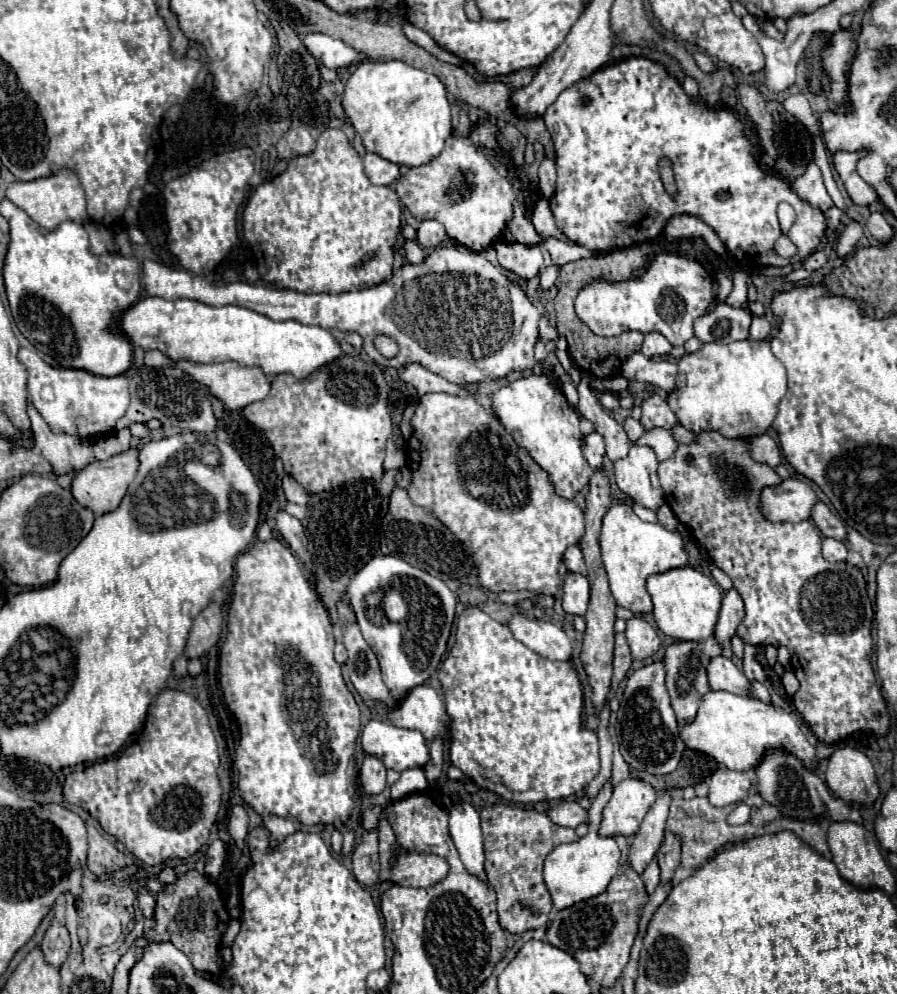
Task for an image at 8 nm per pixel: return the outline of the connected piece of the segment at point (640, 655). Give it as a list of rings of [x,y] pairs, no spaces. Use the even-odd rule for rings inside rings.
[[[632,617],[626,621],[626,639],[632,651],[632,657],[642,661],[652,657],[660,649],[658,631],[652,629],[642,617]]]

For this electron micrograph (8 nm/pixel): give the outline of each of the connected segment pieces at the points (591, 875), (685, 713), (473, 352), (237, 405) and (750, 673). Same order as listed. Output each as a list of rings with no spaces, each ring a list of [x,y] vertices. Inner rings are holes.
[[[606,783],[602,787],[602,791],[598,793],[598,797],[594,799],[592,807],[588,809],[588,833],[574,843],[558,845],[544,859],[544,883],[546,883],[546,889],[552,895],[552,905],[558,911],[566,909],[574,903],[580,903],[580,901],[586,901],[590,897],[600,895],[618,871],[620,849],[618,849],[614,837],[598,835],[598,827],[600,827],[600,821],[602,821],[602,809],[610,801],[610,795],[612,795],[612,785]]]
[[[714,635],[708,637],[706,641],[674,641],[672,645],[668,645],[666,657],[664,657],[666,673],[668,673],[666,687],[668,687],[672,707],[676,711],[680,725],[692,721],[692,717],[696,715],[700,697],[704,693],[708,693],[708,689],[710,689],[708,679],[706,679],[706,665],[710,663],[712,657],[718,657],[720,653],[722,653],[722,645],[716,641]]]
[[[436,247],[422,263],[402,265],[394,271],[392,279],[340,295],[298,293],[245,281],[217,286],[184,269],[176,271],[152,259],[144,259],[142,275],[146,293],[162,299],[194,299],[214,307],[240,305],[264,313],[274,321],[292,317],[304,325],[356,331],[364,337],[364,351],[376,363],[400,367],[418,361],[432,373],[458,385],[500,379],[512,371],[524,371],[536,365],[534,343],[538,339],[538,309],[528,301],[518,283],[512,283],[498,267],[486,261],[482,253],[466,247],[462,247],[462,251],[458,247]],[[376,335],[394,339],[400,347],[398,355],[390,359],[382,357],[374,345]]]
[[[146,351],[144,353],[144,363],[148,367],[178,367],[182,369],[184,373],[188,373],[194,381],[206,385],[210,389],[210,393],[220,399],[224,403],[224,407],[228,411],[240,411],[244,409],[246,405],[254,403],[254,401],[262,401],[266,395],[268,395],[268,377],[258,369],[258,367],[242,367],[238,363],[192,363],[192,361],[186,361],[186,359],[170,359],[168,355],[164,355],[162,351]]]
[[[746,645],[744,647],[744,657],[742,657],[742,671],[750,681],[766,681],[764,669],[762,665],[756,661],[756,647],[754,645]]]

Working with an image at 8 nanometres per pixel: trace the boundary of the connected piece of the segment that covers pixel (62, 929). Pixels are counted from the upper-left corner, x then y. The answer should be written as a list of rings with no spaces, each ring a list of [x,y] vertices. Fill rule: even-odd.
[[[58,917],[52,919],[52,923],[42,939],[42,949],[44,949],[44,957],[48,963],[60,967],[66,961],[66,957],[70,953],[70,935],[68,935],[66,925]]]

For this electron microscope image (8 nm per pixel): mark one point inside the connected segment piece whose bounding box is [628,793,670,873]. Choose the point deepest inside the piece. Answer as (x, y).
(646, 842)

